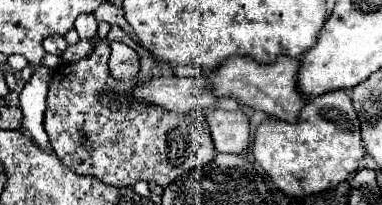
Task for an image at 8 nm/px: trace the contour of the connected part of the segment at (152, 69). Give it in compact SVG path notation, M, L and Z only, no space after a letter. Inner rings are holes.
M113 26L105 40L95 42L91 54L83 56L75 64L59 64L53 70L47 96L45 112L45 130L57 158L71 168L75 174L91 176L107 186L133 186L139 180L157 182L159 186L169 186L181 174L213 162L217 150L209 134L209 126L203 116L195 112L173 114L163 106L149 106L145 102L133 102L127 94L135 84L145 84L159 76L173 76L173 66L157 62L141 44L129 38L119 26ZM111 42L123 42L133 46L139 54L141 72L135 80L119 82L113 80L107 72L107 62L111 54ZM101 94L117 94L117 100L111 106L101 102ZM81 134L89 136L87 146L79 144Z

